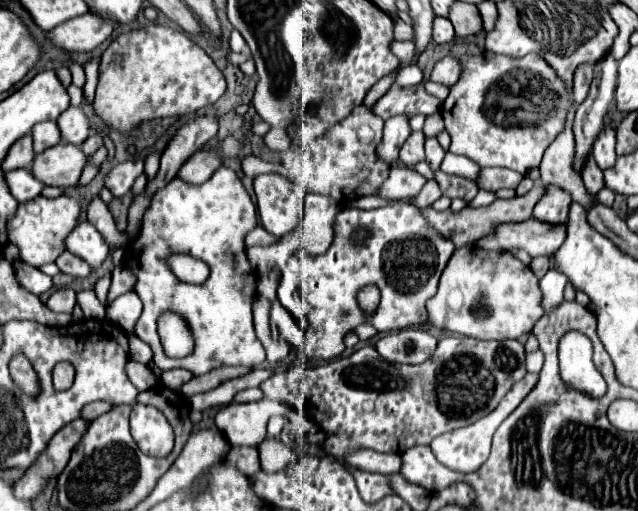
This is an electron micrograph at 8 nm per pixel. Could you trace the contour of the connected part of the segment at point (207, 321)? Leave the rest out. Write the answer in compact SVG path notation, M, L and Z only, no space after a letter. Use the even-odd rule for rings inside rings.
M220 166L204 184L188 184L174 178L152 196L150 208L142 220L140 238L126 246L124 264L136 274L138 282L134 292L144 302L134 334L152 348L154 364L160 370L184 368L194 376L202 376L220 366L264 366L266 350L258 340L252 322L256 272L248 264L244 246L246 232L256 228L256 224L256 206L240 178L228 166ZM172 252L184 252L204 260L210 266L208 280L198 286L180 282L166 266L166 256ZM166 310L180 314L192 328L196 346L186 358L168 358L160 346L156 320Z

